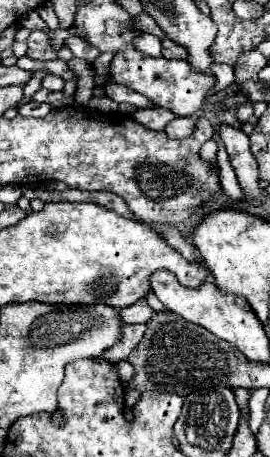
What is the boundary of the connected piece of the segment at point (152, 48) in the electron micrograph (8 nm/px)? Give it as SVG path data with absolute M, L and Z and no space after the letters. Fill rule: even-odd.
M139 35L135 39L135 49L141 51L141 53L147 53L147 55L161 55L161 39L157 39L155 35Z

